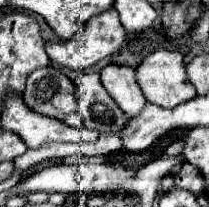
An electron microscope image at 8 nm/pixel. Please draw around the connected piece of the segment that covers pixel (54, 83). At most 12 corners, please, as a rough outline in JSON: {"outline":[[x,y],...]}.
{"outline":[[53,67],[29,73],[23,99],[83,127],[73,81]]}

